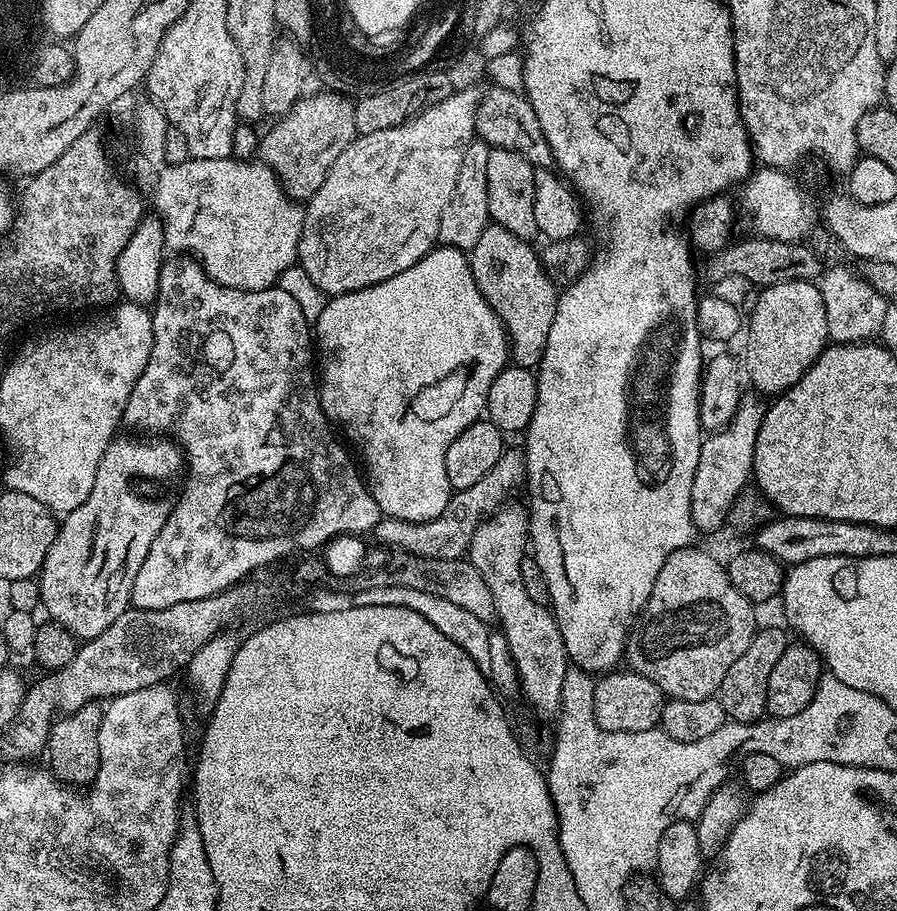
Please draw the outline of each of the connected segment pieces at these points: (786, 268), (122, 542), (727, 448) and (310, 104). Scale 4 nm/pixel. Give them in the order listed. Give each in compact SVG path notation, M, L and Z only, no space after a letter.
M751 238L744 240L741 244L729 243L728 247L720 252L707 257L704 268L702 264L702 276L709 280L709 285L715 286L722 282L722 278L741 276L748 280L749 285L760 284L761 289L766 289L771 284L781 284L791 280L819 281L822 275L820 260L816 252L804 242L791 244L790 242L778 242L777 240L762 240Z
M132 438L136 440L120 440L113 439L108 449L102 454L102 462L98 462L98 474L94 478L94 486L90 486L90 494L86 498L86 502L82 502L82 506L78 506L75 510L67 513L59 521L56 537L50 546L50 550L46 554L43 566L40 567L38 573L38 583L40 586L40 603L43 611L48 611L47 619L53 624L60 624L66 630L70 630L70 634L75 636L77 641L93 640L98 638L98 634L102 634L102 630L106 630L106 626L110 626L110 622L114 622L114 618L118 618L118 614L125 612L132 602L132 587L134 586L134 578L138 574L138 570L142 570L142 562L146 562L146 554L150 554L150 546L154 542L154 538L158 534L158 530L162 530L162 526L166 526L166 518L174 510L176 505L176 497L182 491L182 481L186 476L186 461L184 458L184 450L172 438Z
M744 394L733 420L719 432L711 433L700 445L698 470L694 470L694 486L690 486L690 514L701 533L716 532L727 525L734 498L738 498L740 491L749 487L752 480L754 442L758 442L766 404L760 401L763 399L759 395L751 395Z
M320 90L317 96L305 95L291 110L275 121L268 133L259 137L258 156L280 177L280 186L290 199L307 202L326 182L326 174L338 154L356 139L356 113L352 102L336 91Z

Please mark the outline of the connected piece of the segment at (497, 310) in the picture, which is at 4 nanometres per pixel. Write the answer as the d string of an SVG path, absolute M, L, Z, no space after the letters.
M489 222L486 230L482 230L477 244L467 253L468 264L472 268L474 282L482 298L486 298L486 302L494 310L494 314L498 314L505 330L508 331L511 363L529 370L539 365L542 354L546 350L546 338L550 338L550 326L554 326L558 299L558 285L548 277L540 261L539 251L532 247L529 241L510 234L510 230L506 230L500 224Z

